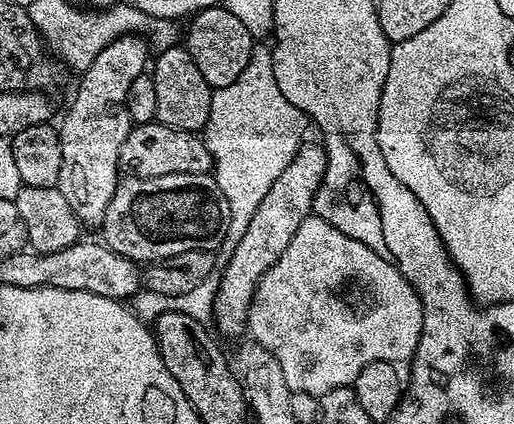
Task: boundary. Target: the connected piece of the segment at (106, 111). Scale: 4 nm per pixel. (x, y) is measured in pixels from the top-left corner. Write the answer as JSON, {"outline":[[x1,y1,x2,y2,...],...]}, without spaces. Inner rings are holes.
{"outline":[[143,36,114,39,114,43,110,43,110,47,102,47,94,63,79,74,80,86,76,89,76,98,64,122,59,122,62,165,56,188,62,191,66,203,70,203,70,211,74,211,85,230,99,230,103,226,106,207,110,207,110,199,114,199,122,173,120,148,133,127,126,107,126,95,130,91,130,83,145,76,149,65,150,45]]}

